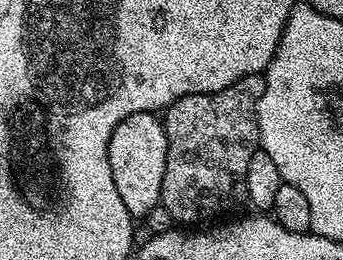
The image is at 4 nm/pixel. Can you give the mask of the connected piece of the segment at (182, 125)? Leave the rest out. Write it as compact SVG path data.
M262 74L250 75L223 91L214 91L211 95L183 95L166 108L162 121L167 138L167 168L161 181L161 205L169 209L169 213L173 213L176 224L206 224L203 223L206 219L215 219L222 211L246 200L245 177L249 170L249 161L261 147L255 110L259 108L259 99L266 88L267 80Z

